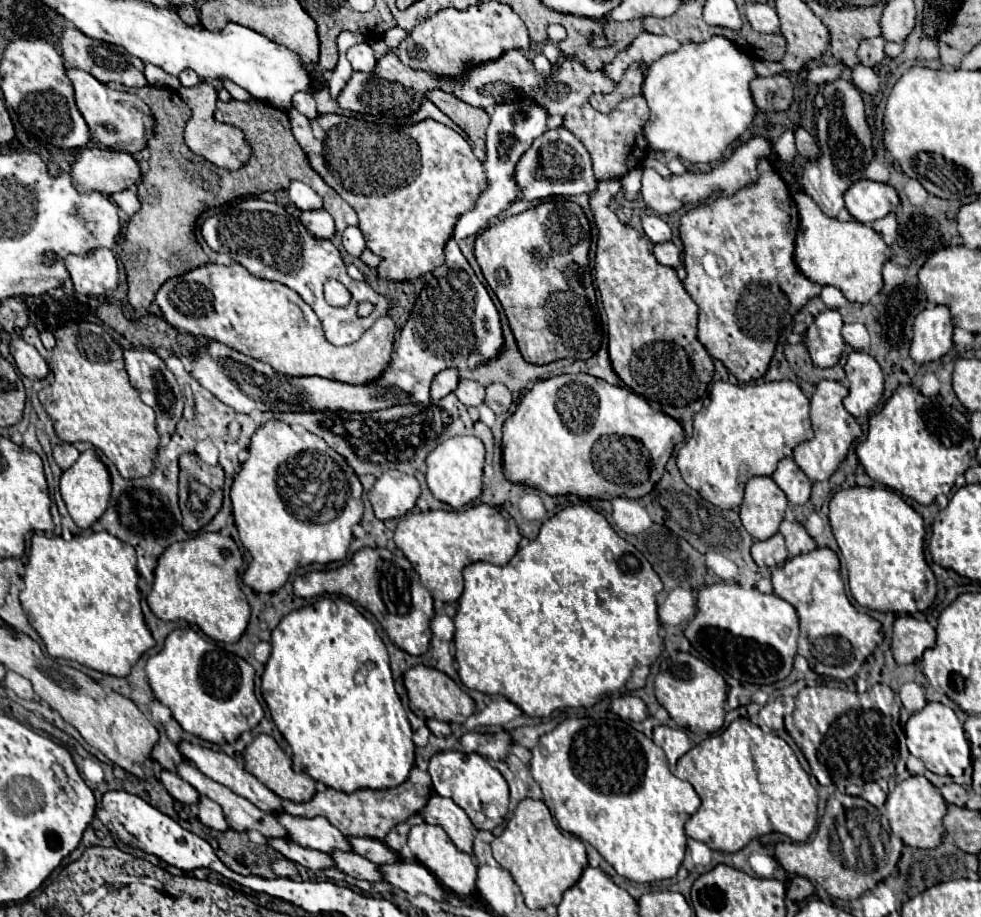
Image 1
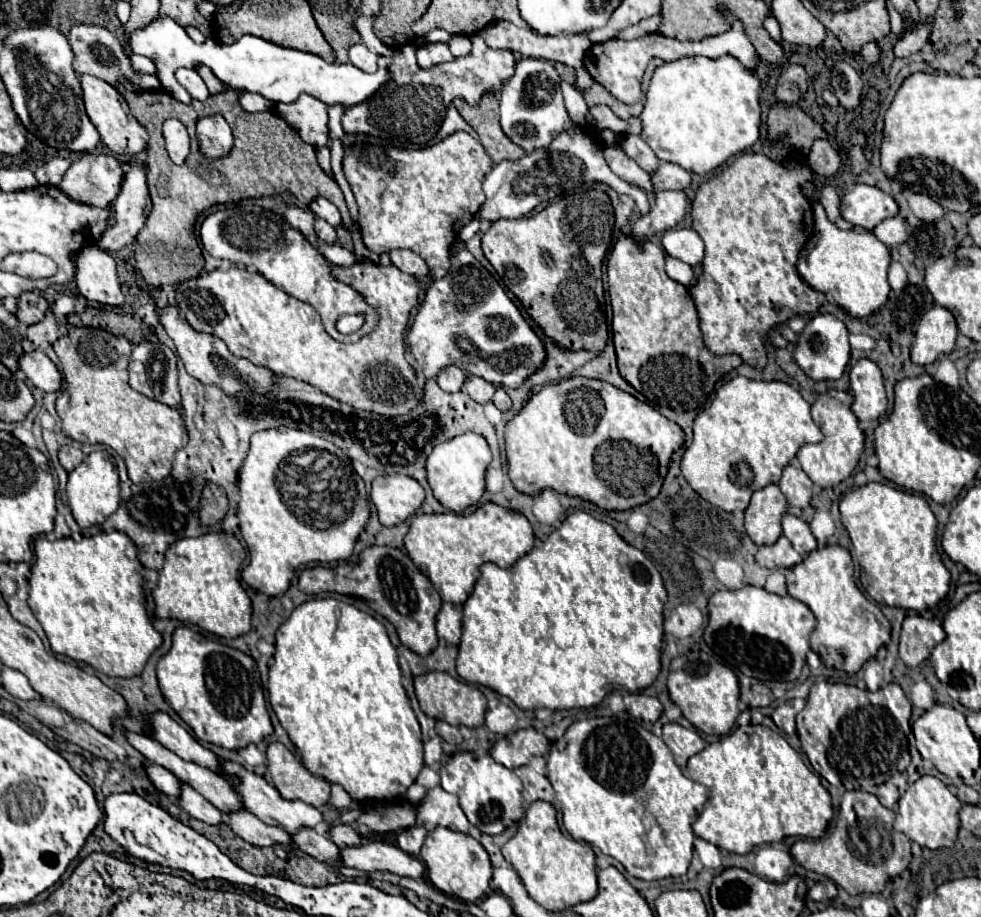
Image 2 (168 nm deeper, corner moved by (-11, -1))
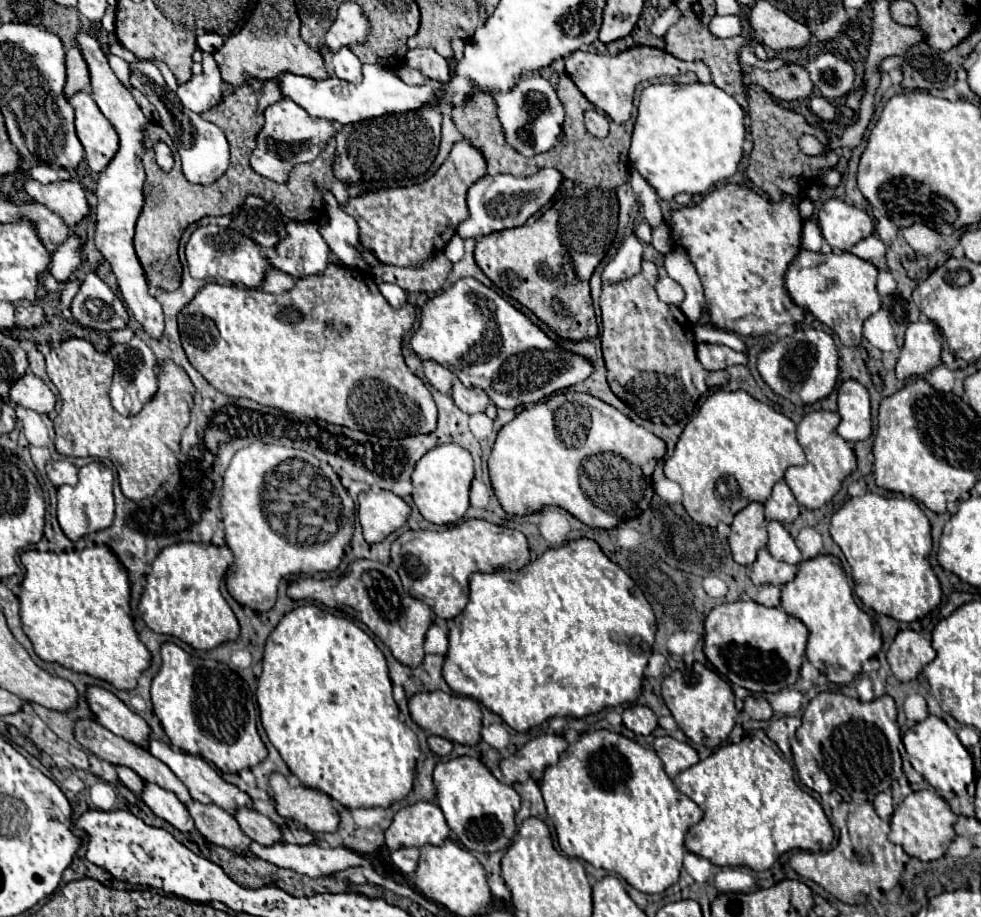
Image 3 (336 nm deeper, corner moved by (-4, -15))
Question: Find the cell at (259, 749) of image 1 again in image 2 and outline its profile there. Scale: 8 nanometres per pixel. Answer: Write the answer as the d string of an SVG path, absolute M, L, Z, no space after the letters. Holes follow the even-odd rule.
M270 742L266 758L268 774L282 798L302 800L314 808L320 808L330 800L330 782L310 774L284 744Z

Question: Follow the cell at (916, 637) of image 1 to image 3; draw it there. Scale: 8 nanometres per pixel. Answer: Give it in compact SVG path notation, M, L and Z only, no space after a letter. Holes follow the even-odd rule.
M901 630L887 650L891 672L901 682L913 680L933 658L935 650L931 642L913 630Z

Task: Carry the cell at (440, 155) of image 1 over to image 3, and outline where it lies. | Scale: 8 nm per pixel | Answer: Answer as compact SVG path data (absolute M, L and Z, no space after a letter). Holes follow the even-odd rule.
M469 140L455 142L443 166L423 184L369 192L359 198L351 198L343 210L351 214L361 230L361 244L377 256L383 264L395 266L419 266L433 254L441 252L451 236L457 232L467 212L467 190L473 182L487 174L487 164L479 148Z

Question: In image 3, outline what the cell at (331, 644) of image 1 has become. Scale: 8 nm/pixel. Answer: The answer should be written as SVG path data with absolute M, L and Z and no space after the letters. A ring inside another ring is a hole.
M311 604L299 606L291 612L287 612L265 642L263 672L257 678L257 704L259 704L259 712L261 712L261 724L267 732L269 742L279 750L281 758L285 760L289 770L299 778L299 782L303 786L329 794L333 800L337 800L345 808L389 808L393 802L399 802L403 796L407 796L411 792L413 778L415 778L415 764L417 764L417 756L419 756L417 734L409 726L405 726L399 718L399 708L391 694L391 678L389 678L389 670L387 670L383 652L375 646L375 642L359 628L354 620L334 615L317 606L311 606Z

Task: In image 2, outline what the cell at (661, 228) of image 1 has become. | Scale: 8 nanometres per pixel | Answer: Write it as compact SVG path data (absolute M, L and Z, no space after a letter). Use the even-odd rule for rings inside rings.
M670 228L662 234L662 246L668 256L680 258L682 262L696 266L704 256L704 242L694 230L686 228Z

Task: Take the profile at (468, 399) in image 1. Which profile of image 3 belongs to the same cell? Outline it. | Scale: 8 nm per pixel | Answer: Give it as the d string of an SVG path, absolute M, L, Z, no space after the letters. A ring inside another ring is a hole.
M455 380L451 388L451 396L455 400L455 406L463 410L465 414L475 414L475 412L485 412L489 404L489 396L483 392L483 388L465 388L459 380Z

